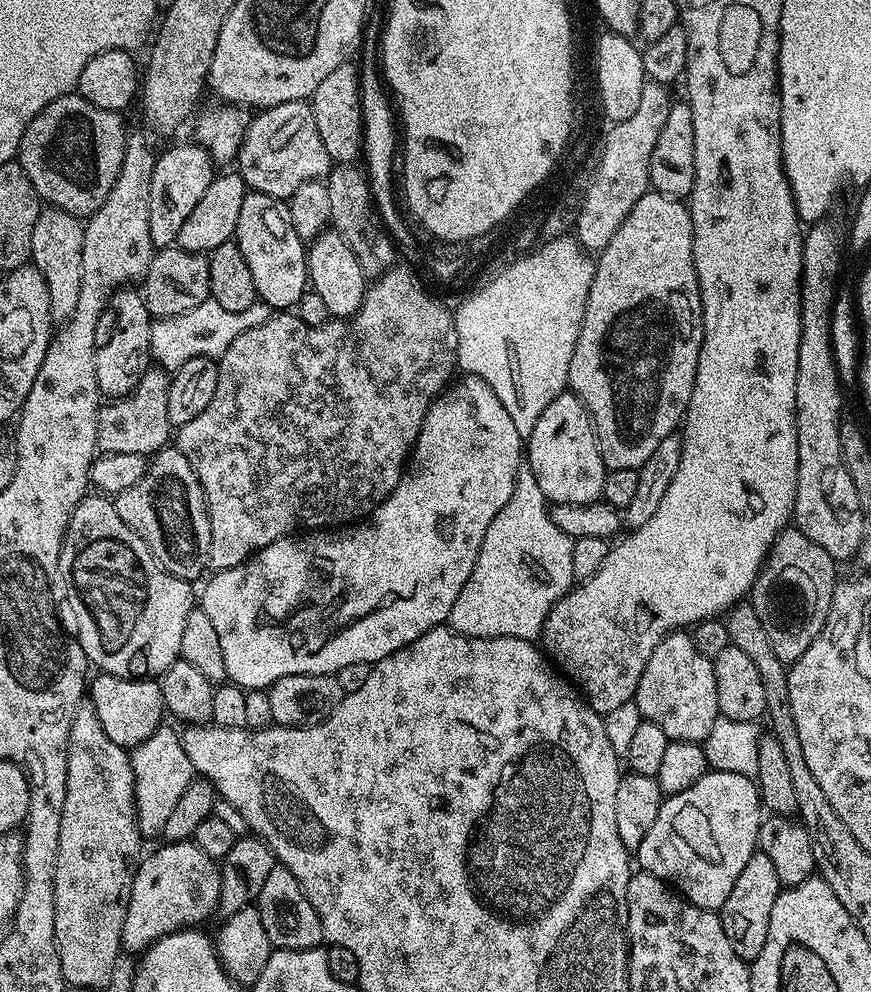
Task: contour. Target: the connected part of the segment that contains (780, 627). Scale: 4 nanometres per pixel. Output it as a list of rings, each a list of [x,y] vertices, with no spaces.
[[[785,526],[774,538],[768,559],[752,583],[750,601],[756,611],[756,620],[768,639],[769,650],[784,666],[800,660],[822,630],[838,583],[836,568],[837,561],[832,560],[818,542],[810,542],[798,527]]]

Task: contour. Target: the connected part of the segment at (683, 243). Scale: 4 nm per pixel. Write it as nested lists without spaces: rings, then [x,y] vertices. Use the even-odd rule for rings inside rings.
[[[650,190],[635,203],[630,214],[623,220],[622,226],[615,231],[609,244],[599,253],[596,260],[594,282],[590,286],[589,300],[586,302],[585,317],[582,318],[581,332],[578,334],[573,357],[570,359],[567,387],[573,395],[583,402],[585,409],[591,416],[597,448],[601,452],[602,462],[609,471],[616,469],[638,470],[645,464],[647,458],[654,454],[655,447],[662,442],[663,438],[673,435],[673,432],[683,421],[690,394],[693,392],[698,354],[703,336],[703,329],[697,324],[700,308],[701,294],[698,290],[697,274],[693,266],[692,216],[683,201]]]

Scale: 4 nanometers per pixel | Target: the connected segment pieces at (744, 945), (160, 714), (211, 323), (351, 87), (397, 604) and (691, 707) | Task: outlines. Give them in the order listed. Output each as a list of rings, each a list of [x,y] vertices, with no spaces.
[[[757,850],[752,853],[746,866],[742,866],[742,872],[738,874],[738,880],[731,887],[726,902],[718,910],[722,930],[726,930],[726,938],[730,938],[730,946],[734,946],[734,954],[738,954],[746,962],[755,960],[762,946],[766,946],[770,910],[774,898],[778,898],[781,891],[782,885],[778,882],[770,858],[766,858],[764,852]]]
[[[107,674],[97,677],[97,680],[93,679],[90,684],[90,703],[98,714],[98,722],[102,722],[102,730],[106,730],[106,738],[110,738],[110,742],[118,742],[118,746],[131,750],[146,742],[146,738],[150,738],[154,730],[162,727],[163,720],[160,719],[165,719],[166,709],[162,690],[155,679],[130,680],[127,676]]]
[[[207,300],[194,309],[176,316],[161,317],[153,321],[150,351],[153,361],[168,372],[175,372],[190,359],[219,358],[242,332],[248,331],[269,319],[272,309],[257,300],[245,312],[227,312],[213,300]]]
[[[344,61],[322,78],[315,88],[310,105],[322,142],[333,163],[355,163],[363,151],[364,119],[360,101],[359,69],[351,61]]]
[[[464,374],[459,378],[453,379],[426,410],[415,447],[410,453],[410,463],[393,492],[376,505],[375,511],[371,513],[372,524],[353,522],[335,530],[312,530],[307,534],[283,536],[270,542],[270,546],[259,548],[245,564],[216,572],[213,580],[205,586],[204,593],[201,596],[199,593],[199,607],[210,617],[210,623],[218,633],[218,643],[222,645],[222,662],[226,662],[226,677],[236,683],[233,685],[244,690],[267,690],[274,682],[278,682],[278,678],[290,674],[331,676],[342,670],[342,666],[351,666],[354,662],[373,665],[377,660],[394,654],[394,650],[414,642],[414,638],[422,638],[422,634],[426,634],[431,628],[441,627],[447,621],[450,610],[454,610],[454,601],[458,594],[462,594],[462,586],[466,586],[466,578],[470,578],[470,570],[474,570],[474,562],[478,558],[478,550],[482,546],[482,538],[486,538],[490,522],[494,522],[498,510],[502,510],[502,506],[510,500],[510,494],[514,494],[518,466],[522,462],[522,437],[514,430],[498,395],[480,377]]]
[[[677,630],[669,636],[664,636],[662,642],[654,646],[650,654],[650,662],[646,662],[646,670],[642,670],[642,678],[636,687],[634,702],[638,706],[641,717],[658,726],[668,736],[669,741],[685,740],[699,744],[708,737],[714,722],[721,719],[718,710],[718,684],[714,682],[712,661],[698,654],[698,646],[694,646],[691,635],[684,630]]]

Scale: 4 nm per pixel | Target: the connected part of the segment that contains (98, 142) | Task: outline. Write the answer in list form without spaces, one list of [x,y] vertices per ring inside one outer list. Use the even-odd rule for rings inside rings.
[[[69,94],[50,102],[50,106],[32,119],[22,134],[18,161],[45,205],[66,210],[71,216],[87,218],[102,206],[102,202],[106,202],[118,178],[118,170],[122,170],[122,158],[130,135],[129,129],[124,129],[122,117],[119,111],[111,112],[92,105],[82,95]]]

